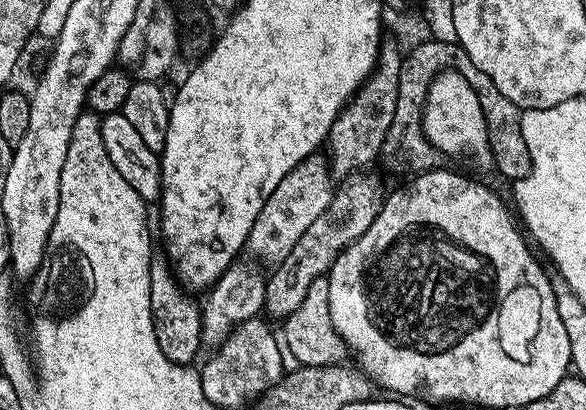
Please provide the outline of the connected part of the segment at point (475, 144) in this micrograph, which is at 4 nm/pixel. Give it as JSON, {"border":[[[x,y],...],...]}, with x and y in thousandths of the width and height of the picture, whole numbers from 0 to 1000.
{"border":[[[747,173],[737,193],[724,249],[720,317],[729,356],[746,359],[758,378],[773,378],[778,388],[800,388],[819,407],[841,395],[840,341],[833,337],[833,298],[823,276],[816,227],[809,227],[802,198],[795,198],[795,188],[780,173]]]}

